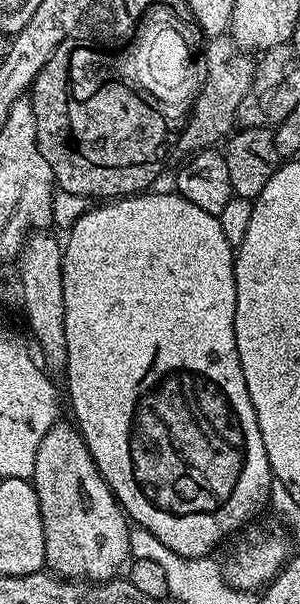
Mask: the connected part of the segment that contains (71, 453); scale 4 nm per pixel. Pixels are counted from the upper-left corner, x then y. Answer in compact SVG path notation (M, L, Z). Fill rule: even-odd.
M55 422L40 440L34 465L32 481L44 520L46 566L67 580L109 581L129 561L130 524L114 491L96 468L86 441L67 422Z

